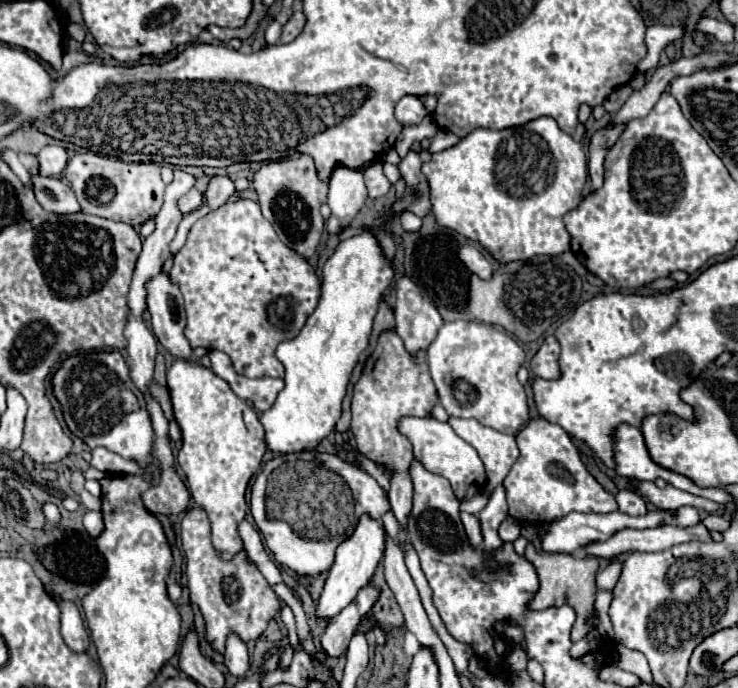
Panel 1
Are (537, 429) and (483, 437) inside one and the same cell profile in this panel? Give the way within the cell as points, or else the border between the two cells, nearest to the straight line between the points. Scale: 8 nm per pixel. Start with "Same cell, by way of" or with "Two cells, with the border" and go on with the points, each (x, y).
Two cells, with the border (504, 482), (513, 463), (519, 458), (516, 436)

